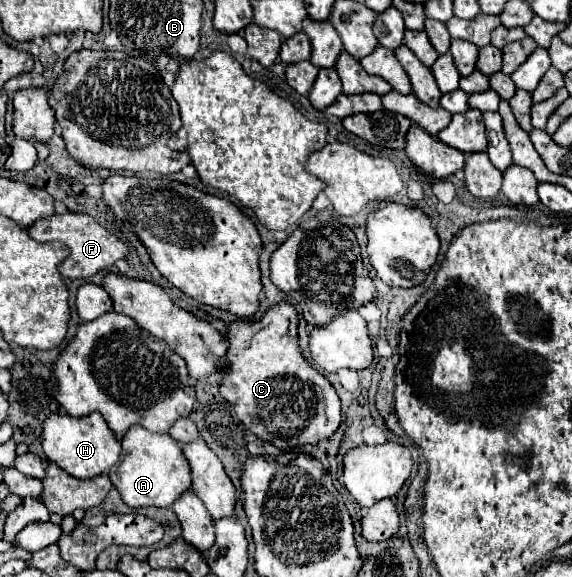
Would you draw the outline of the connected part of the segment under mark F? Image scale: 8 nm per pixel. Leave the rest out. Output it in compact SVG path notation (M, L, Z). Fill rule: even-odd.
M67 212L67 214L55 214L51 218L39 220L29 228L29 236L37 242L51 242L51 240L59 240L63 244L67 244L67 248L71 250L71 256L59 266L59 272L65 278L91 278L97 272L111 268L117 260L127 258L127 246L113 236L111 232L107 232L97 220L93 220L87 214L75 214L75 212Z

